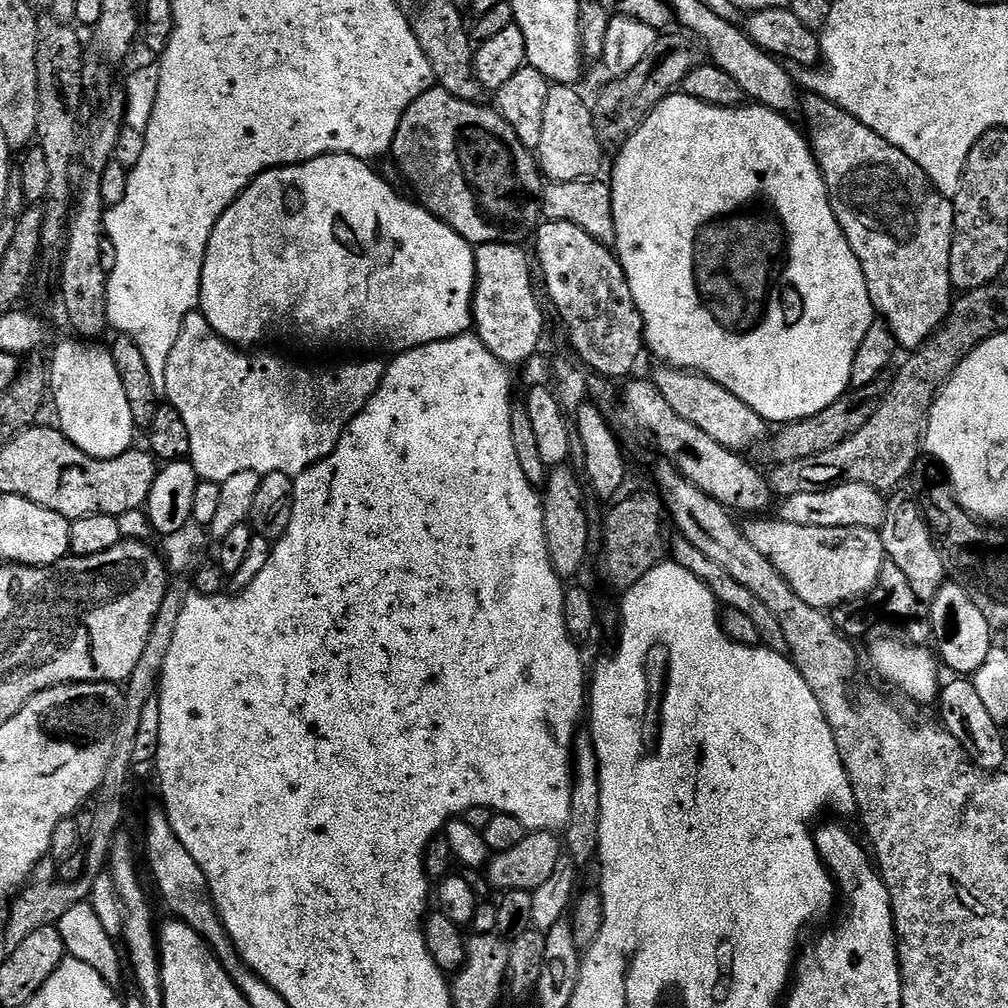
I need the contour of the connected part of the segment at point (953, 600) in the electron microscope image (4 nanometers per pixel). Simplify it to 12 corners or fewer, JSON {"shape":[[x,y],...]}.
{"shape":[[946,582],[930,601],[935,655],[971,677],[994,630],[970,594]]}

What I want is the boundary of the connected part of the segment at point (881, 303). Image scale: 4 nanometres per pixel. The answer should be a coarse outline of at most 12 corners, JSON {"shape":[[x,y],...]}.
{"shape":[[858,118],[806,139],[877,317],[915,350],[952,309],[953,201]]}

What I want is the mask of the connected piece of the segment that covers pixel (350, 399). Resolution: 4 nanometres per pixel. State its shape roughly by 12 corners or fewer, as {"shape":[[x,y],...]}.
{"shape":[[197,310],[163,395],[200,480],[297,477],[384,381],[251,356]]}

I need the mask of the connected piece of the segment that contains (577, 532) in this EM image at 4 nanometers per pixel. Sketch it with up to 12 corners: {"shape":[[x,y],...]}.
{"shape":[[555,465],[542,492],[544,533],[555,572],[576,575],[590,524],[582,486]]}

